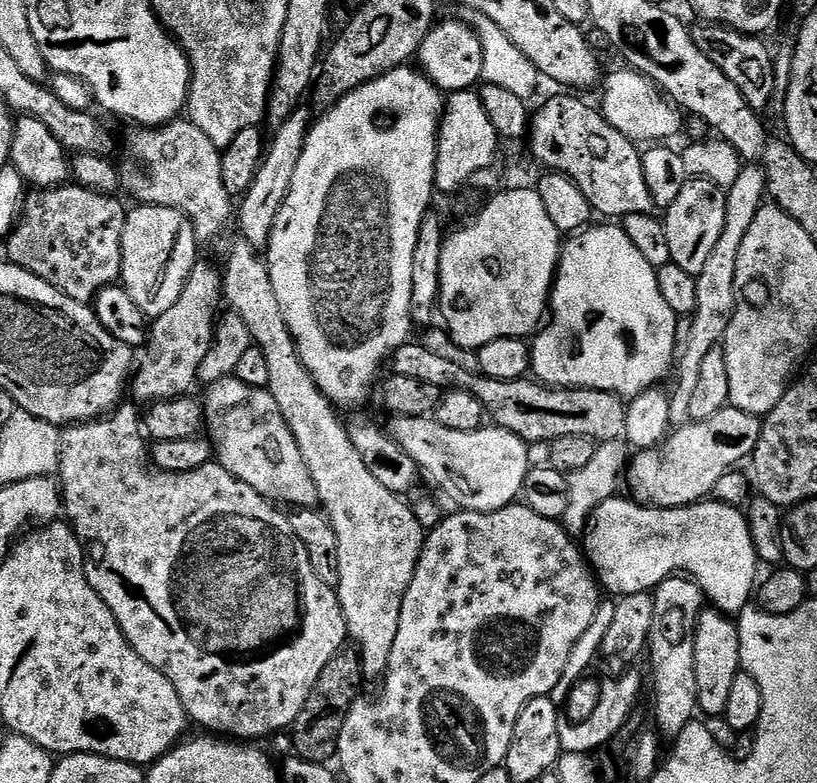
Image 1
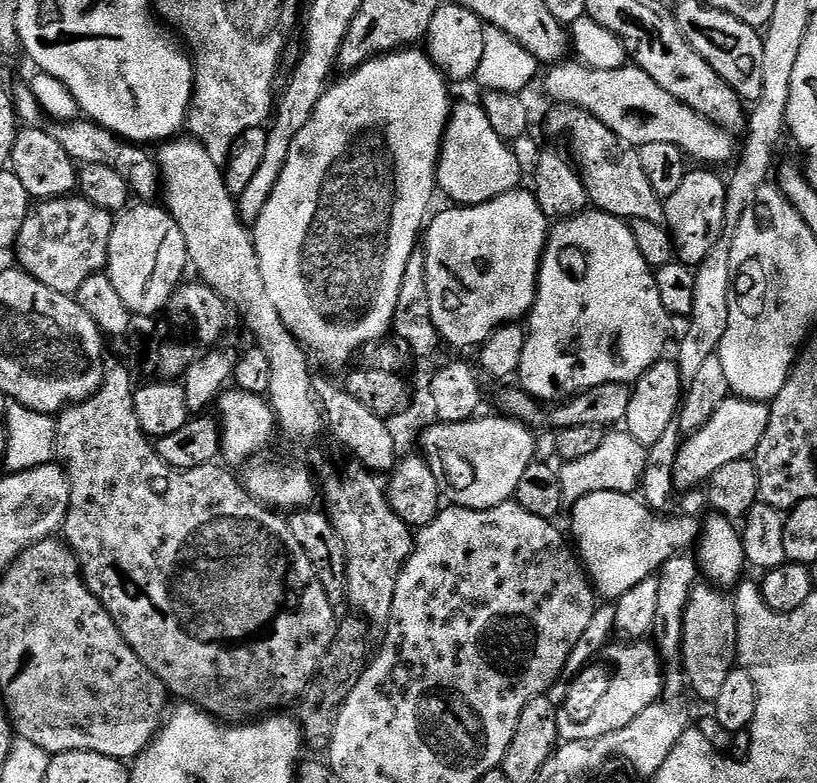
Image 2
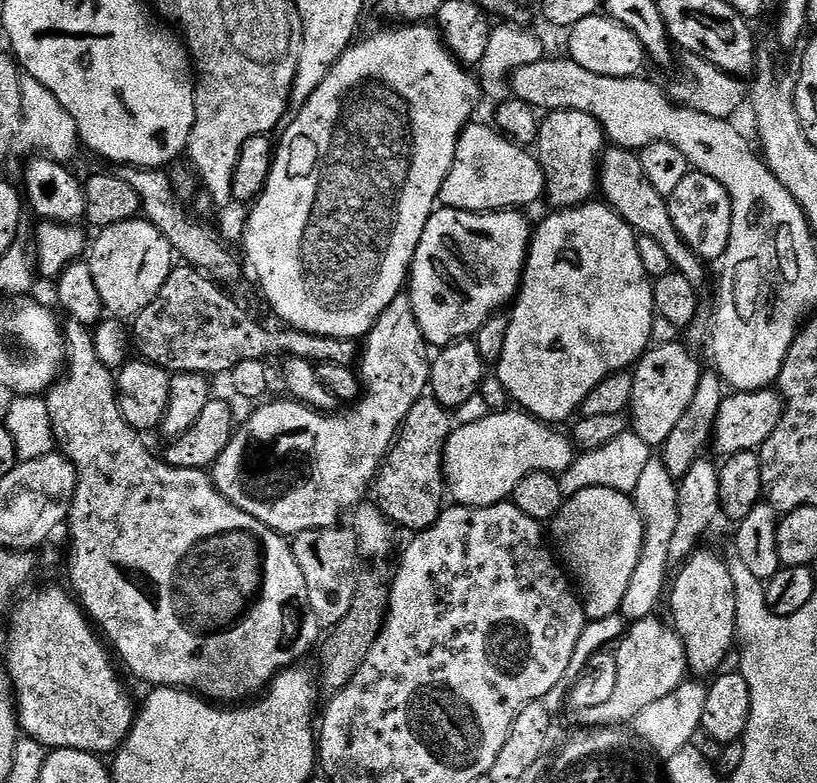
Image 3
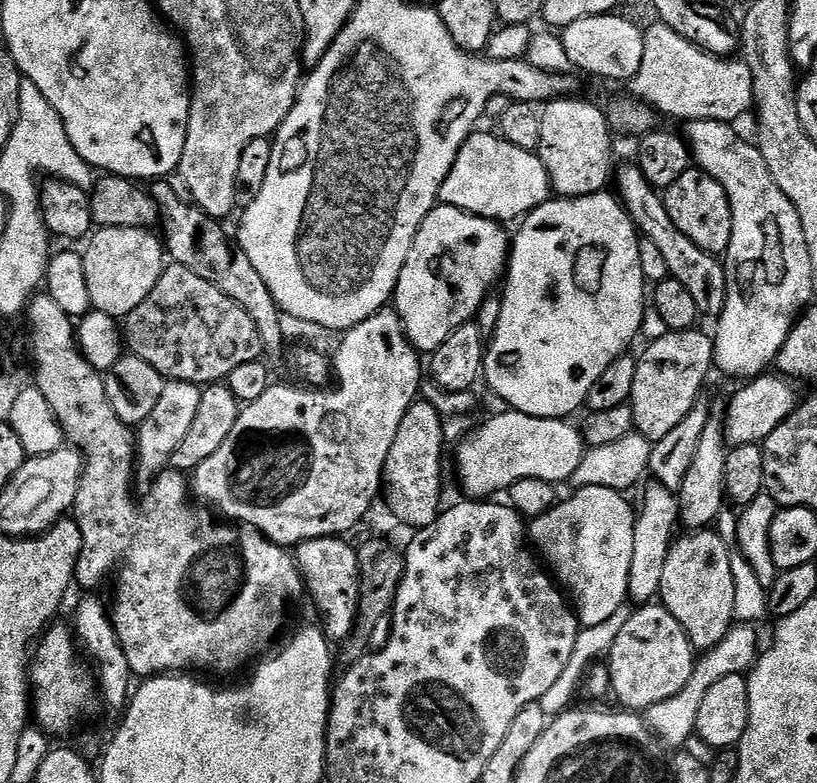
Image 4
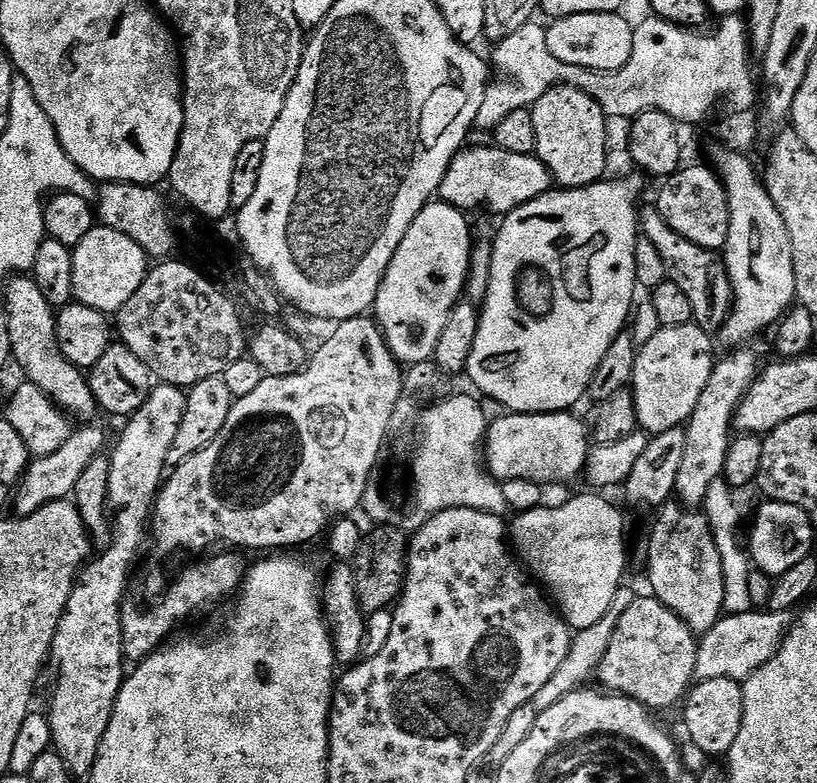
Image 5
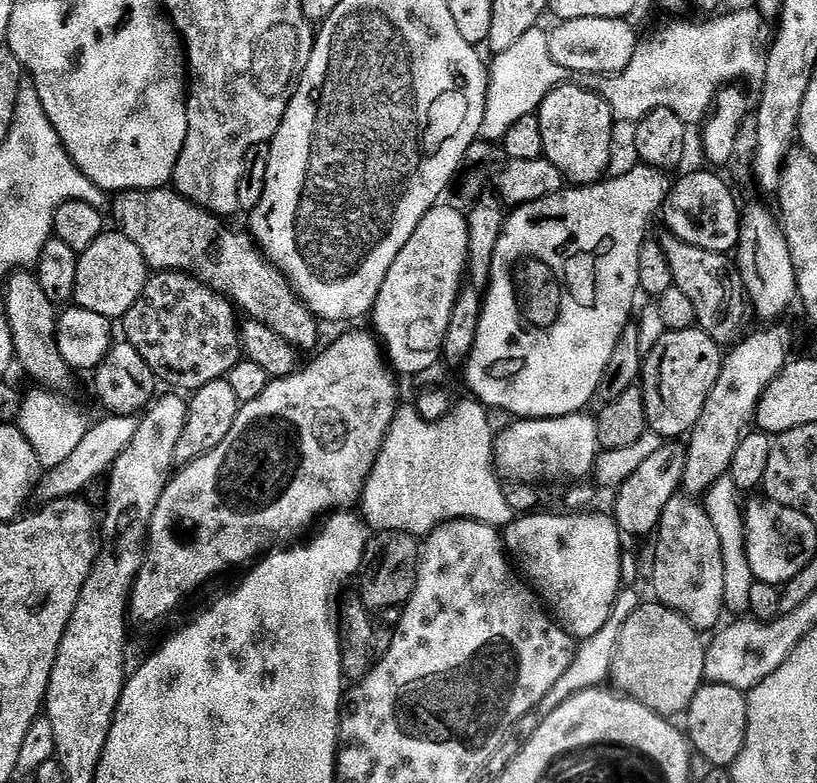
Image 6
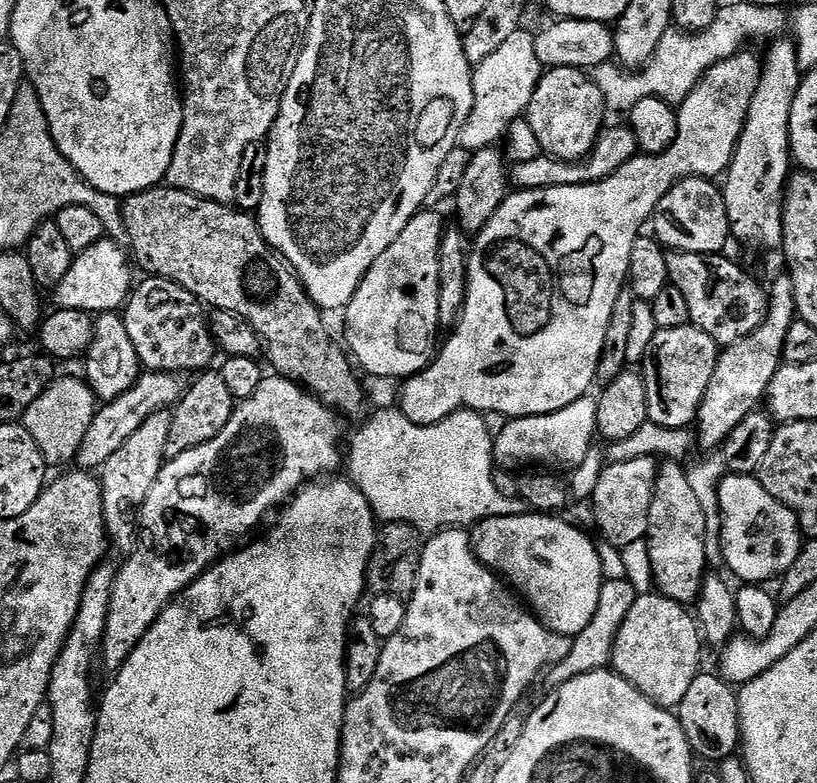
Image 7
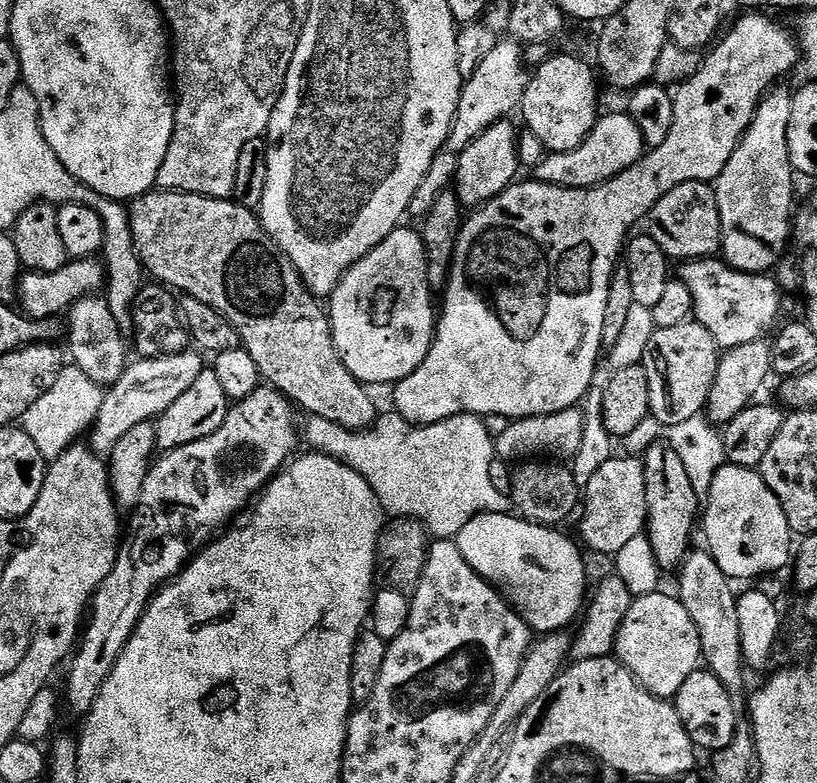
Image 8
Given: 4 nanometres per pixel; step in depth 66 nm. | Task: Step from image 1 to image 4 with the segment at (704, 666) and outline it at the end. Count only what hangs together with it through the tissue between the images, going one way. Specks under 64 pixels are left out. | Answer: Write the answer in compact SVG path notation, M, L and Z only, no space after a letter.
M688 530L683 534L673 539L672 548L666 554L658 600L681 624L695 651L703 654L718 646L718 642L722 642L722 638L726 638L726 634L734 627L734 570L730 566L730 547L716 530Z

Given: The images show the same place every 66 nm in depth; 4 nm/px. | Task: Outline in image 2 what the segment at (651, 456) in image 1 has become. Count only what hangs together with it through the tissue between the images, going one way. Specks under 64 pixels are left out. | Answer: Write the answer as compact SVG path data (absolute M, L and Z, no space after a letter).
M729 395L728 400L722 402L722 406L718 406L718 410L714 410L710 422L706 422L706 426L691 433L681 443L680 452L676 455L676 468L672 471L675 487L680 490L699 489L701 486L707 485L711 477L722 469L722 466L727 466L730 462L749 459L755 453L758 442L762 442L762 434L766 434L766 426L769 422L770 407L767 403L759 400L742 400L739 396Z

